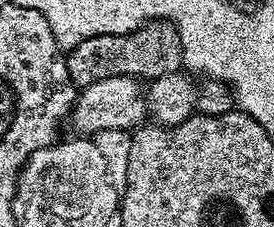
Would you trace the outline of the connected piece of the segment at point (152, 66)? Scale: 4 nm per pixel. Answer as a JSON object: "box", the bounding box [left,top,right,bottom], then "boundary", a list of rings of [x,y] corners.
{"box":[65,19,185,87],"boundary":[[[158,19],[147,21],[130,33],[95,35],[91,39],[83,39],[83,43],[72,46],[65,62],[73,84],[84,87],[99,79],[111,79],[115,75],[144,79],[146,82],[155,81],[163,75],[178,72],[182,68],[185,54],[177,28],[169,21]]]}

